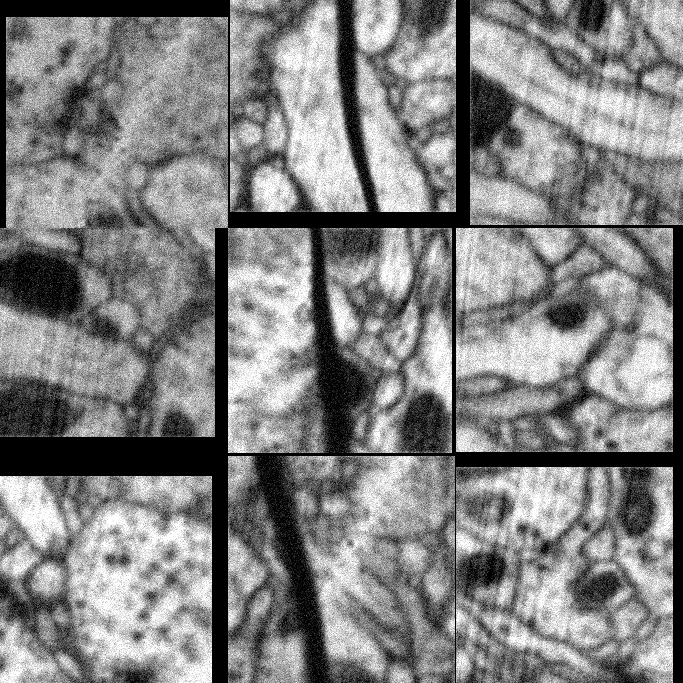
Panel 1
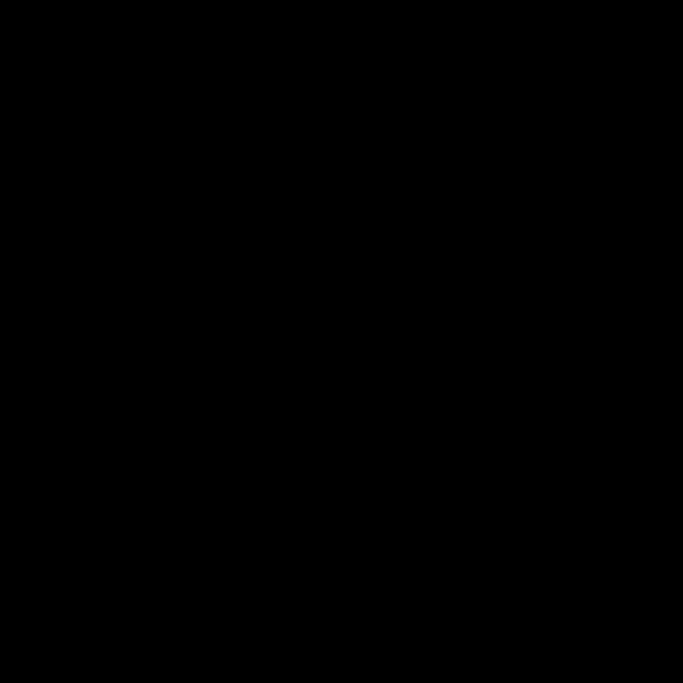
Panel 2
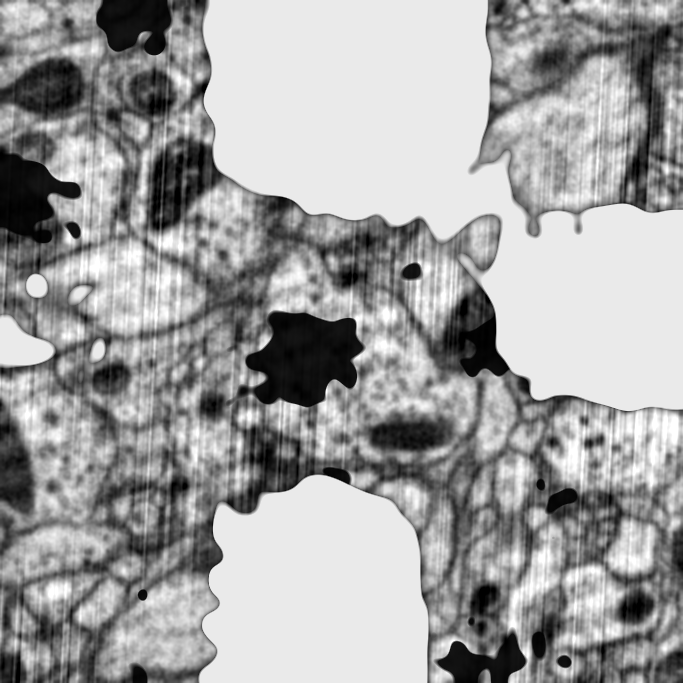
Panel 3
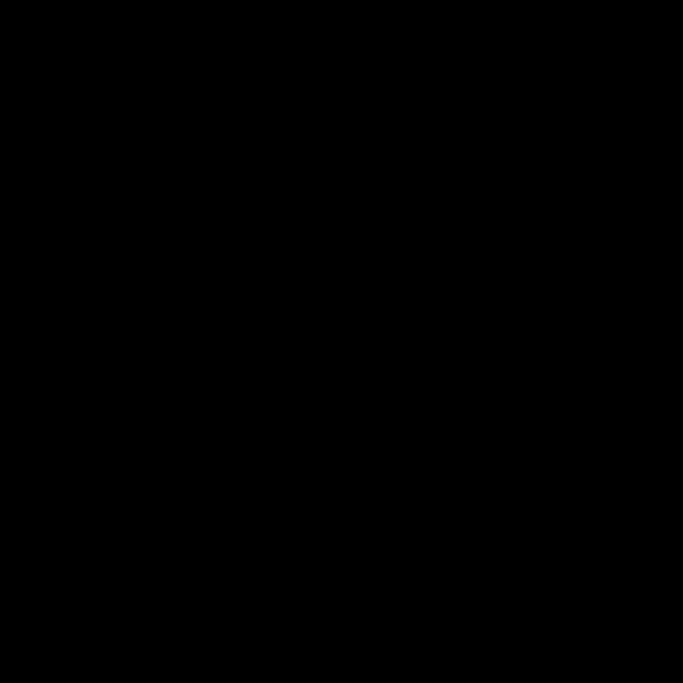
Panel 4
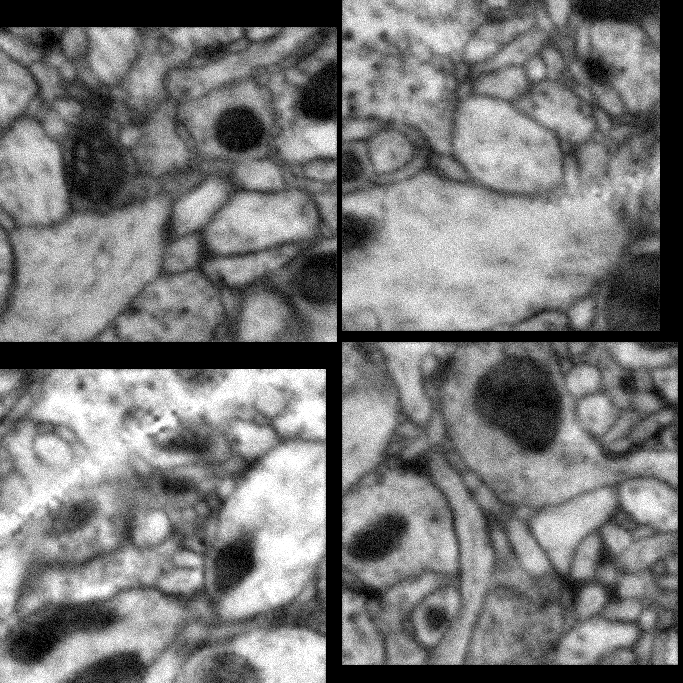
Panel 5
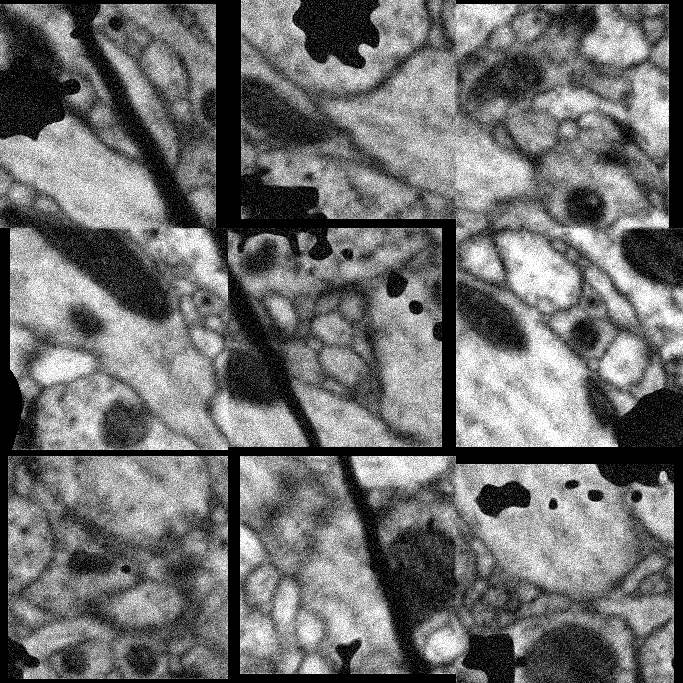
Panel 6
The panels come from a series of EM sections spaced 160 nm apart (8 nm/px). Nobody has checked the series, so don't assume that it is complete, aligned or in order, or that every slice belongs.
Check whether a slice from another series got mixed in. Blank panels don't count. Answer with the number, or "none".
none

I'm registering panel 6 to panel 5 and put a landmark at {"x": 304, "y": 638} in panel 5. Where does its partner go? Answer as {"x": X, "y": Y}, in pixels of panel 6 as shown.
{"x": 199, "y": 476}

